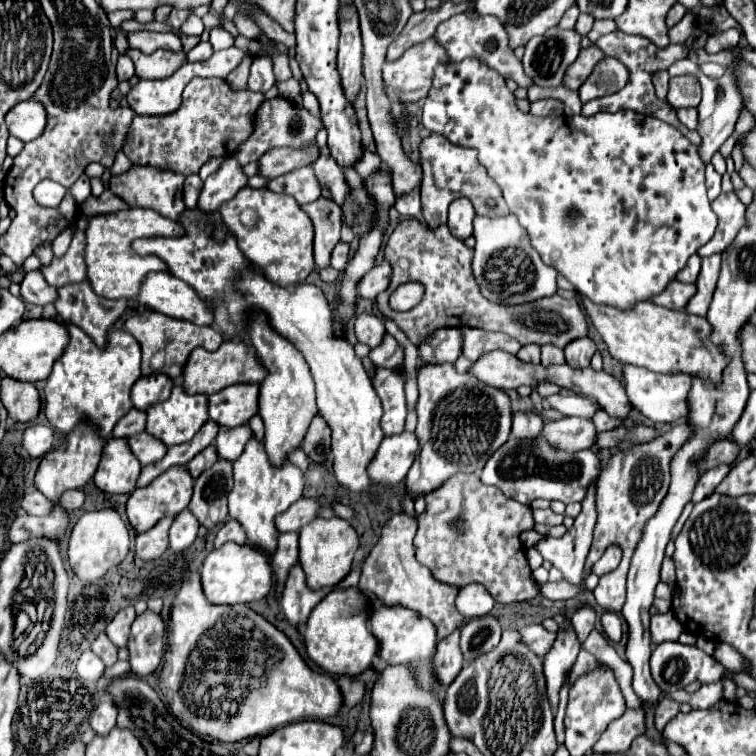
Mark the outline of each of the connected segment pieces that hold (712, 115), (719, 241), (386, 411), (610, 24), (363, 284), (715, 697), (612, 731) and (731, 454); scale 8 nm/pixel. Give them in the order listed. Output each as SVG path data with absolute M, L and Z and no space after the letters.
M683 58L683 60L677 60L669 66L669 76L679 76L679 74L695 74L699 80L701 80L701 86L703 86L703 100L699 104L699 126L697 126L697 132L701 136L701 144L699 144L699 156L705 164L711 162L711 156L721 148L721 144L733 134L733 128L735 128L735 122L737 122L737 116L739 116L739 110L743 108L743 102L741 102L741 94L733 82L733 78L729 76L729 72L725 72L721 78L713 80L713 78L707 78L697 64L693 64L689 58Z
M735 192L721 194L717 200L711 202L711 208L719 218L719 226L717 226L713 238L705 246L701 246L697 250L697 254L701 258L721 254L733 242L737 232L745 226L745 210L747 210L747 206L737 198Z
M377 368L373 386L375 386L377 396L383 402L383 418L381 418L383 434L385 436L401 434L403 426L405 426L405 416L407 416L401 376L395 370Z
M595 20L595 24L593 24L591 32L587 34L587 38L589 38L591 42L595 42L597 38L601 38L603 34L609 34L609 32L613 32L613 30L617 30L617 26L615 26L613 20Z
M381 262L357 282L357 294L361 298L375 300L375 296L389 286L389 280L391 280L391 266L387 262Z
M713 682L713 684L703 684L695 694L687 694L685 690L677 690L677 692L665 694L665 696L677 700L677 702L689 702L693 708L701 710L701 708L711 708L713 704L717 704L721 700L721 694L723 694L721 682Z
M629 708L621 718L607 726L599 742L593 746L593 752L625 752L641 734L645 734L645 712L641 708Z
M721 440L721 442L713 444L713 448L709 448L705 458L699 462L699 468L701 468L701 472L705 472L707 468L713 468L717 464L735 462L737 454L739 454L739 448L731 440Z

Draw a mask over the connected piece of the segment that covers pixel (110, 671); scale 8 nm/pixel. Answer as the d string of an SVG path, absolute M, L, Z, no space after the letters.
M117 661L111 668L107 668L104 672L104 677L112 678L117 676L123 676L129 674L130 672L130 665L127 661Z

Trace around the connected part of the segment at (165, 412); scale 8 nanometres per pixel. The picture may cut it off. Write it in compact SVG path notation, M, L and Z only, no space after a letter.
M173 386L169 400L147 410L145 432L163 440L167 446L175 446L189 442L207 420L207 396L191 396L183 386Z

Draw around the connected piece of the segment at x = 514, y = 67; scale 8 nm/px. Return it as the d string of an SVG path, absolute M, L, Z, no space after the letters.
M457 14L451 16L449 20L445 20L445 24L439 24L433 38L445 46L449 60L465 60L465 58L477 58L481 62L485 62L487 66L491 66L493 70L497 70L503 78L513 78L521 88L529 88L533 86L533 80L529 80L529 76L525 76L523 64L515 58L513 50L507 46L507 32L501 26L501 22L493 16L477 16L475 20L469 20L465 14Z

